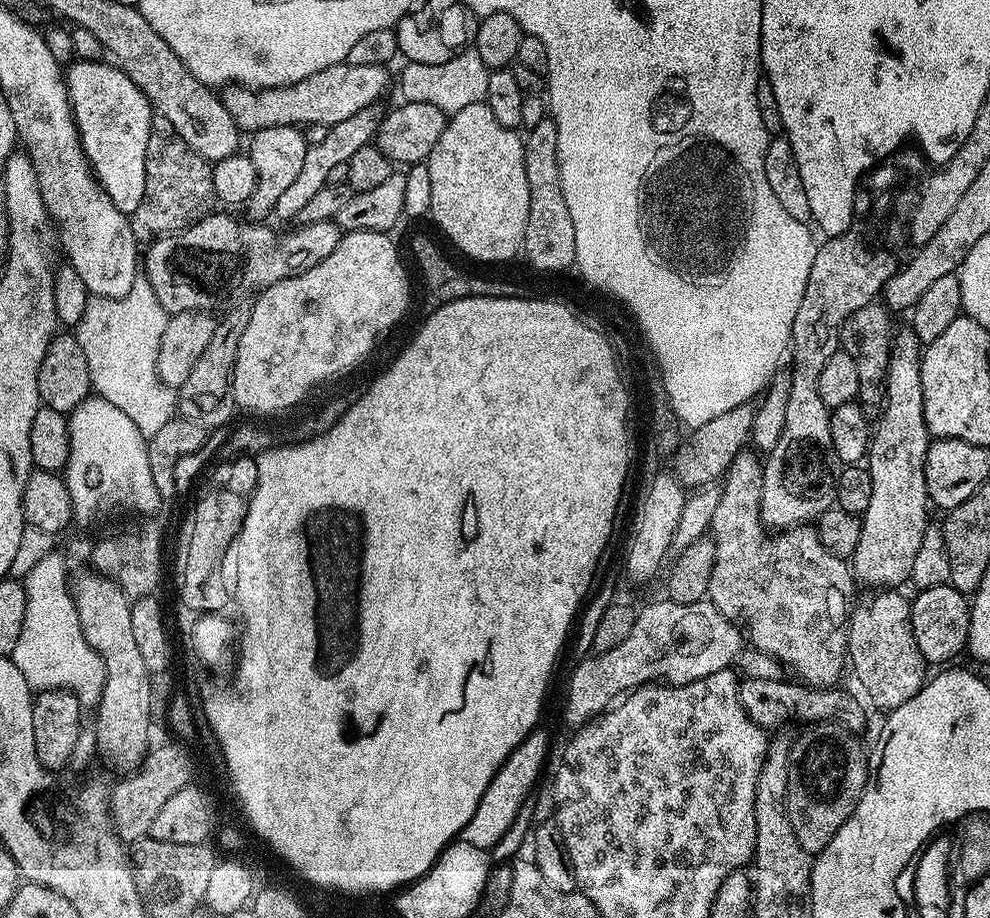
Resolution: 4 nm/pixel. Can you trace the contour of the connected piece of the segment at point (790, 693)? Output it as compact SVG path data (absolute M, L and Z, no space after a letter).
M756 676L753 680L740 680L740 701L746 710L749 718L765 730L772 730L775 724L784 724L788 716L792 720L801 720L801 725L811 726L814 724L823 724L825 722L835 722L848 729L853 734L860 734L864 728L864 708L848 692L843 692L843 687L833 686L831 688L821 688L819 690L807 686L801 686L799 683L791 682L787 684L784 680L763 680Z

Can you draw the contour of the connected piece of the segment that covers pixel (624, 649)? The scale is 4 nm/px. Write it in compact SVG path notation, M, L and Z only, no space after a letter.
M667 598L656 600L642 607L636 613L634 630L630 630L619 646L606 650L601 656L593 655L592 660L584 660L572 672L568 680L568 701L564 704L564 720L568 724L583 726L596 719L601 712L608 711L614 702L625 694L642 688L646 684L663 682L669 686L689 684L698 678L706 678L718 670L735 665L736 655L740 652L742 632L731 620L727 620L707 599L689 604L679 604Z

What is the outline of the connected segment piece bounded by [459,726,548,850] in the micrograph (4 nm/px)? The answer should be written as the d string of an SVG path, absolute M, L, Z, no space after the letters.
M537 726L532 729L524 741L513 750L502 762L502 766L490 778L490 786L486 786L486 794L478 802L478 810L466 822L466 826L460 831L459 839L469 843L479 850L492 850L496 843L506 834L510 826L514 826L518 812L522 804L526 802L528 795L534 792L535 784L540 780L540 771L548 760L548 732L544 726Z

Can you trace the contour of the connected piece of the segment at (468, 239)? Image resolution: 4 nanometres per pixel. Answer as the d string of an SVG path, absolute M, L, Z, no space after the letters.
M480 103L466 106L448 116L448 124L438 138L438 146L430 150L426 161L430 170L430 220L433 220L448 235L457 253L470 252L485 259L500 259L511 256L520 242L527 212L528 191L524 142L521 133L514 128L502 126L490 110L490 106Z

